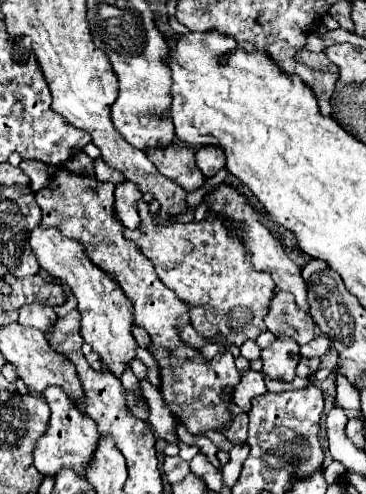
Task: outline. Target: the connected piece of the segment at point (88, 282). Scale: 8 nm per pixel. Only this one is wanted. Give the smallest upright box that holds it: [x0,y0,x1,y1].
[30,227,138,379]

